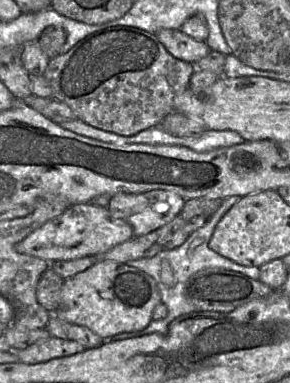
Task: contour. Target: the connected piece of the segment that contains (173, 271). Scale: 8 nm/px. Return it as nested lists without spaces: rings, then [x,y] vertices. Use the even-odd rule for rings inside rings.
[[[230,196],[222,200],[220,207],[217,211],[209,217],[207,222],[201,228],[193,231],[187,238],[187,240],[179,247],[162,251],[157,255],[150,258],[141,258],[128,261],[126,264],[139,269],[148,275],[150,275],[157,284],[160,292],[161,303],[168,309],[168,314],[164,319],[154,321],[141,331],[119,333],[108,340],[120,340],[127,337],[143,336],[152,333],[161,333],[167,330],[169,325],[177,317],[193,312],[194,307],[190,304],[186,295],[186,282],[196,272],[206,268],[224,268],[231,271],[243,273],[250,278],[258,279],[260,275],[259,267],[248,267],[237,264],[236,262],[216,253],[209,248],[209,240],[214,232],[214,229],[223,215],[239,200],[237,196]]]

